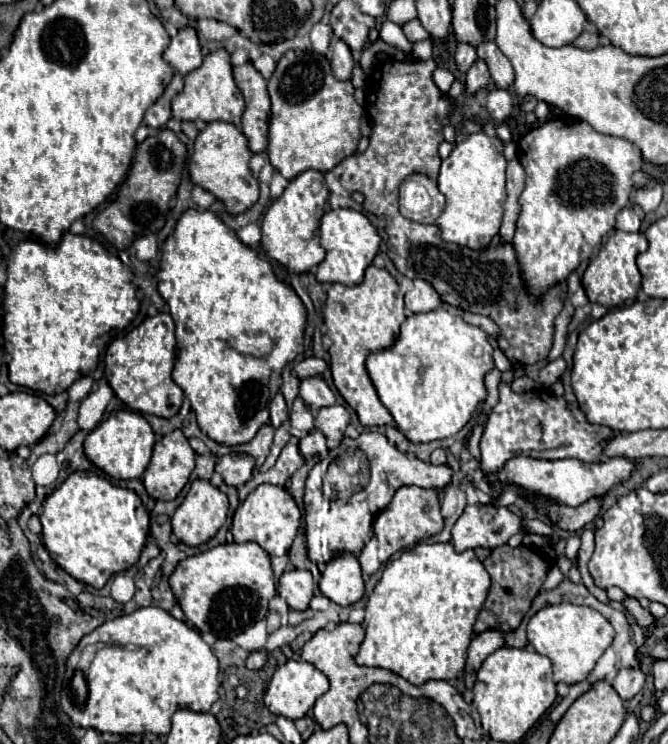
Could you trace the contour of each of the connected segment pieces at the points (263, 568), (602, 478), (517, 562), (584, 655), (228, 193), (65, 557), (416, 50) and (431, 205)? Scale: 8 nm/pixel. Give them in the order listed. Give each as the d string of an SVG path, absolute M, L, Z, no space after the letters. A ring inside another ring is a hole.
M225 543L209 551L203 551L199 555L187 557L179 561L175 571L171 573L169 585L187 621L191 621L201 631L209 631L217 639L233 639L235 635L243 633L247 627L261 621L267 615L269 599L273 599L277 593L269 555L257 543Z
M521 455L521 457L513 457L511 461L505 463L505 467L499 473L487 475L485 479L487 481L499 479L499 481L515 483L539 499L553 499L561 505L577 507L593 497L603 497L613 485L629 479L633 469L635 469L633 463L629 463L623 457L613 457L613 459L607 459L601 463L581 463L577 459L539 461L539 459L531 459L531 457Z
M497 547L491 551L491 555L483 561L487 573L491 573L491 589L489 595L479 611L477 623L475 623L475 635L487 631L487 629L497 629L501 633L511 633L519 627L523 615L529 611L533 597L539 593L547 571L549 571L549 563L545 563L545 559L527 547ZM527 591L529 591L529 599L527 599Z
M549 605L537 611L529 625L527 625L527 639L529 645L551 659L553 663L553 681L555 683L581 683L587 679L591 669L595 667L597 659L603 655L603 651L611 645L615 637L615 631L611 623L595 609L583 607L583 605Z
M211 121L207 123L207 129L201 131L195 139L195 151L189 159L191 181L221 199L231 215L243 213L259 197L259 181L249 169L251 155L253 153L247 145L247 137L241 129L237 129L233 123Z
M75 471L45 499L41 525L51 559L77 581L101 589L113 573L139 561L149 535L149 513L135 491L117 487L93 471Z
M415 43L413 45L413 57L419 61L433 57L433 43Z
M409 175L401 183L401 213L417 223L435 223L445 207L445 197L439 193L437 183L425 175Z

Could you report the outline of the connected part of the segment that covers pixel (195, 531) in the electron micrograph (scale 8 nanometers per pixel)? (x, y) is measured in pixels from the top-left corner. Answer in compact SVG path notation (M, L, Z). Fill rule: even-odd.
M195 479L173 515L173 533L179 541L197 547L219 531L227 513L227 495L213 487L207 479Z

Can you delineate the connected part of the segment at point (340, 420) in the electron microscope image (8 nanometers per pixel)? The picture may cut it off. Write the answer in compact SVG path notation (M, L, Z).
M343 405L323 407L315 417L315 429L319 429L327 439L341 441L345 437L347 425L349 425L349 411Z

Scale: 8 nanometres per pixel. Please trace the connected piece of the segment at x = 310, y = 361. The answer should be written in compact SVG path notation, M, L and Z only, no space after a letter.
M307 357L307 359L303 359L301 363L297 363L293 367L293 371L295 371L295 375L299 379L307 379L307 377L321 375L325 369L327 369L327 363L323 359L317 359L317 357Z

